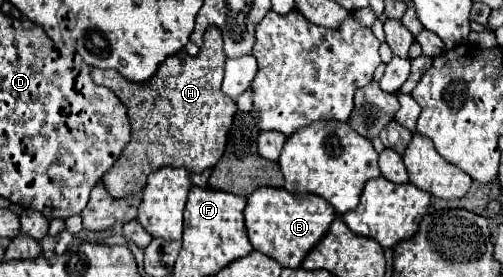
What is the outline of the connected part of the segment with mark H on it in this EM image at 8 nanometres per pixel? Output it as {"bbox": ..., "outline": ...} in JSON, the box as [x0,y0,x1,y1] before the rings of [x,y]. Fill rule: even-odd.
{"bbox":[91,26,237,198],"outline":[[[211,26],[203,36],[203,46],[197,56],[189,56],[185,50],[173,54],[169,60],[161,62],[155,76],[143,84],[129,82],[117,70],[91,70],[91,78],[99,86],[113,90],[127,106],[131,120],[131,140],[119,160],[103,176],[103,184],[111,196],[123,198],[139,194],[147,184],[147,176],[165,166],[185,166],[189,172],[201,174],[219,162],[225,152],[229,126],[237,112],[235,102],[221,94],[225,58],[221,30]]]}

